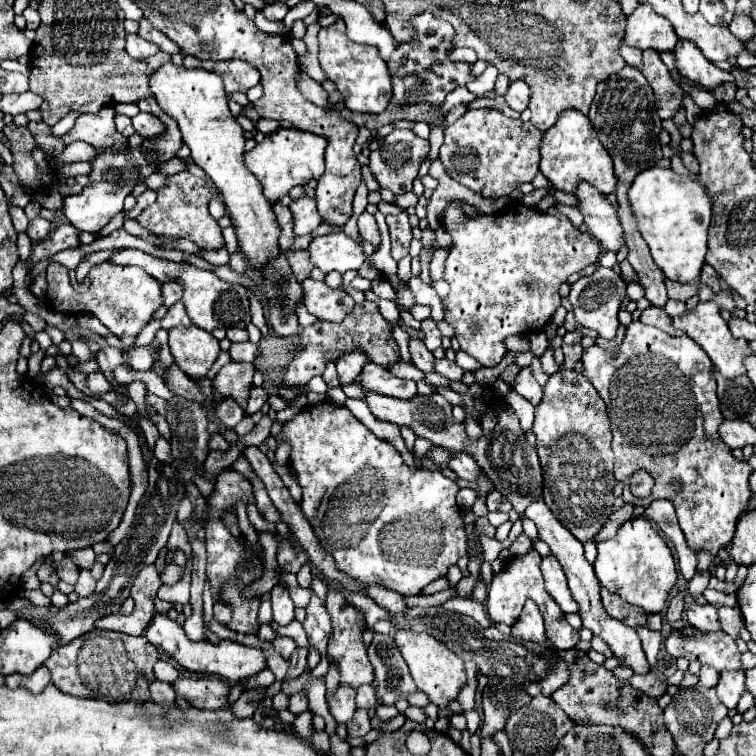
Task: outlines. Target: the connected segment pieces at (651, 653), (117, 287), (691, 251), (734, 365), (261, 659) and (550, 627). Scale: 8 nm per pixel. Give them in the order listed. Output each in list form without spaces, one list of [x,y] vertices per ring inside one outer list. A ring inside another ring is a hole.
[[[645,626],[637,628],[637,634],[643,642],[643,652],[647,654],[649,660],[650,670],[655,673],[664,683],[667,683],[666,676],[657,669],[657,654],[659,654],[659,646],[661,646],[661,634],[653,632]]]
[[[57,262],[47,266],[47,306],[55,312],[63,312],[63,314],[93,314],[95,318],[99,318],[99,322],[103,326],[107,326],[121,342],[123,342],[123,358],[125,358],[125,366],[127,364],[127,352],[135,346],[135,340],[139,336],[139,332],[143,330],[143,326],[147,322],[151,322],[153,314],[163,306],[163,292],[161,292],[161,284],[145,274],[139,268],[133,266],[113,266],[111,262],[101,262],[97,266],[91,268],[89,272],[89,280],[91,286],[85,292],[77,292],[71,284],[69,278],[69,270]]]
[[[653,166],[653,168],[647,168],[641,174],[637,174],[637,178],[633,180],[633,184],[629,188],[629,202],[631,202],[631,210],[637,218],[637,228],[643,236],[643,240],[647,242],[655,264],[663,270],[663,274],[669,280],[675,280],[681,284],[691,284],[695,278],[699,278],[701,268],[705,264],[707,230],[709,230],[711,206],[713,206],[711,196],[705,190],[705,186],[701,186],[701,182],[697,178],[675,174],[671,168]]]
[[[699,302],[693,310],[685,310],[683,314],[675,316],[673,318],[673,326],[677,330],[683,330],[691,340],[695,340],[707,352],[707,356],[711,358],[713,366],[721,372],[723,378],[733,380],[733,378],[745,374],[743,358],[751,356],[751,348],[747,346],[747,340],[731,336],[729,328],[727,328],[727,322],[721,318],[719,308],[715,306],[715,302]]]
[[[155,614],[153,622],[149,622],[149,626],[145,628],[143,634],[151,644],[157,644],[167,656],[173,656],[183,668],[193,670],[193,672],[203,672],[203,674],[215,674],[227,682],[239,682],[245,676],[253,676],[261,670],[267,668],[267,658],[265,658],[265,650],[261,648],[251,648],[251,646],[243,646],[237,642],[229,642],[229,640],[221,640],[219,644],[211,644],[209,640],[201,640],[201,642],[191,642],[187,640],[185,632],[181,630],[181,626],[175,620],[169,620],[163,614]]]
[[[545,592],[545,600],[541,596],[541,598],[537,598],[537,604],[545,618],[547,642],[557,650],[575,648],[575,644],[579,640],[579,632],[569,626],[569,622],[565,620],[565,614],[559,610],[557,602],[553,602],[553,598]]]

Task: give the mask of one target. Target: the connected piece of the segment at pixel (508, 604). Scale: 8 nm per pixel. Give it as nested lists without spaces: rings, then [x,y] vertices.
[[[531,550],[523,556],[513,556],[505,562],[503,570],[493,574],[493,582],[489,586],[489,598],[487,598],[487,614],[489,618],[497,624],[497,622],[503,622],[503,624],[513,624],[521,610],[523,610],[523,604],[527,598],[535,598],[535,594],[541,590],[543,592],[543,576],[541,576],[541,556],[537,550]]]

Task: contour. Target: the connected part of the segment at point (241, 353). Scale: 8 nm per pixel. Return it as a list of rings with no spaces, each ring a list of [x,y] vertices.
[[[251,342],[245,344],[233,344],[229,350],[233,362],[255,362],[257,358],[257,346]]]

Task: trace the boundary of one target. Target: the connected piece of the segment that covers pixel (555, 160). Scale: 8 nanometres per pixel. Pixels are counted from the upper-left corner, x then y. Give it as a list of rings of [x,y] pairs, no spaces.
[[[565,110],[559,116],[557,126],[549,128],[543,134],[539,170],[553,188],[557,188],[565,194],[575,194],[579,182],[593,184],[605,196],[615,192],[615,186],[617,186],[617,178],[613,174],[613,162],[611,162],[607,150],[597,140],[597,132],[593,130],[589,118],[577,110]]]

